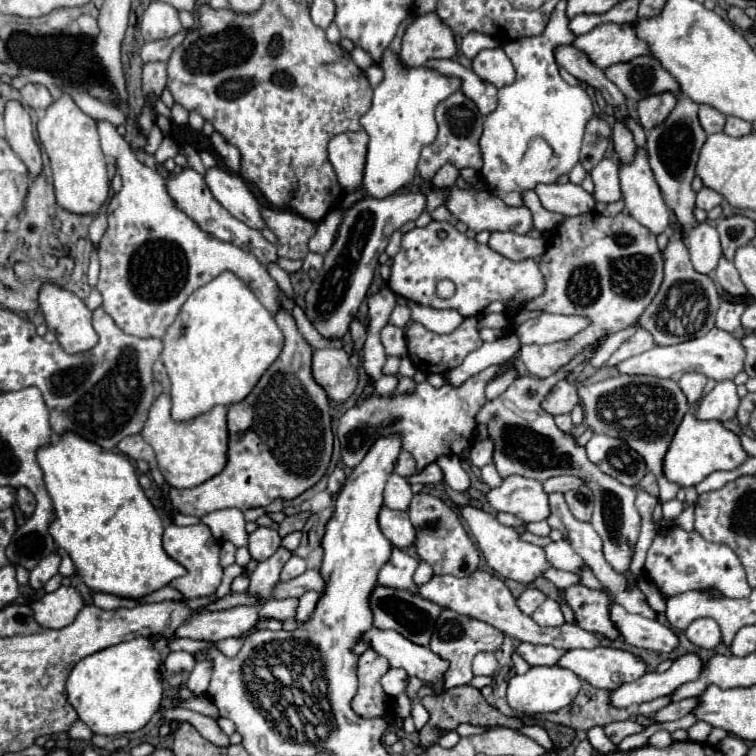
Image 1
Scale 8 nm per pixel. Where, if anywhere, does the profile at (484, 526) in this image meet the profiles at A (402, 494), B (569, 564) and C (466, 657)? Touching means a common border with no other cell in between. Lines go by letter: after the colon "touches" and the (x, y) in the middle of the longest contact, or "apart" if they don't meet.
A: apart
B: touches (546, 557)
C: apart

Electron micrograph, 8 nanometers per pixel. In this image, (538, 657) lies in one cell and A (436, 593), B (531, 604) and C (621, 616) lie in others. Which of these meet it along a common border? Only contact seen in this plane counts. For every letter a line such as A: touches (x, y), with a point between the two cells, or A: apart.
A: touches (544, 644)
B: apart
C: apart

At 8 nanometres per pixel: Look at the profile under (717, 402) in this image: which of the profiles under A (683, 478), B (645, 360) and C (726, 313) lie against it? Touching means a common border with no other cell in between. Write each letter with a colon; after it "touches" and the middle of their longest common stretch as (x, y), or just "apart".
A: touches (704, 420)
B: touches (724, 380)
C: apart

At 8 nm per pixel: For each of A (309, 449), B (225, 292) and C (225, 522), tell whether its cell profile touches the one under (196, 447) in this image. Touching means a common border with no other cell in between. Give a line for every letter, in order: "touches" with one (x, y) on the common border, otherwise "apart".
A: touches (224, 465)
B: touches (193, 418)
C: apart

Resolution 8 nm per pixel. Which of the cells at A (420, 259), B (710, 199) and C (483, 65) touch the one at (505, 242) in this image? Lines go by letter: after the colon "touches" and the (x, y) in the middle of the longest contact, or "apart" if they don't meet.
A: touches (506, 256)
B: apart
C: apart

